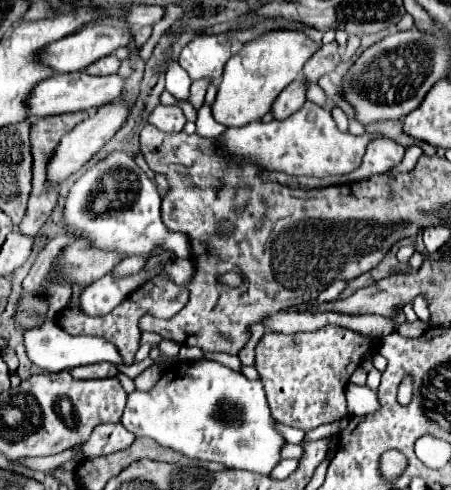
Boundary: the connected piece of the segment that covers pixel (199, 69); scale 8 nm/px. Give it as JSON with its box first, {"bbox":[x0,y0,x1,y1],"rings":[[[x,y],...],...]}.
{"bbox":[178,34,230,84],"rings":[[[206,34],[196,36],[182,48],[178,64],[188,72],[192,80],[206,78],[210,84],[218,84],[228,58],[230,44],[222,44],[218,36]]]}

